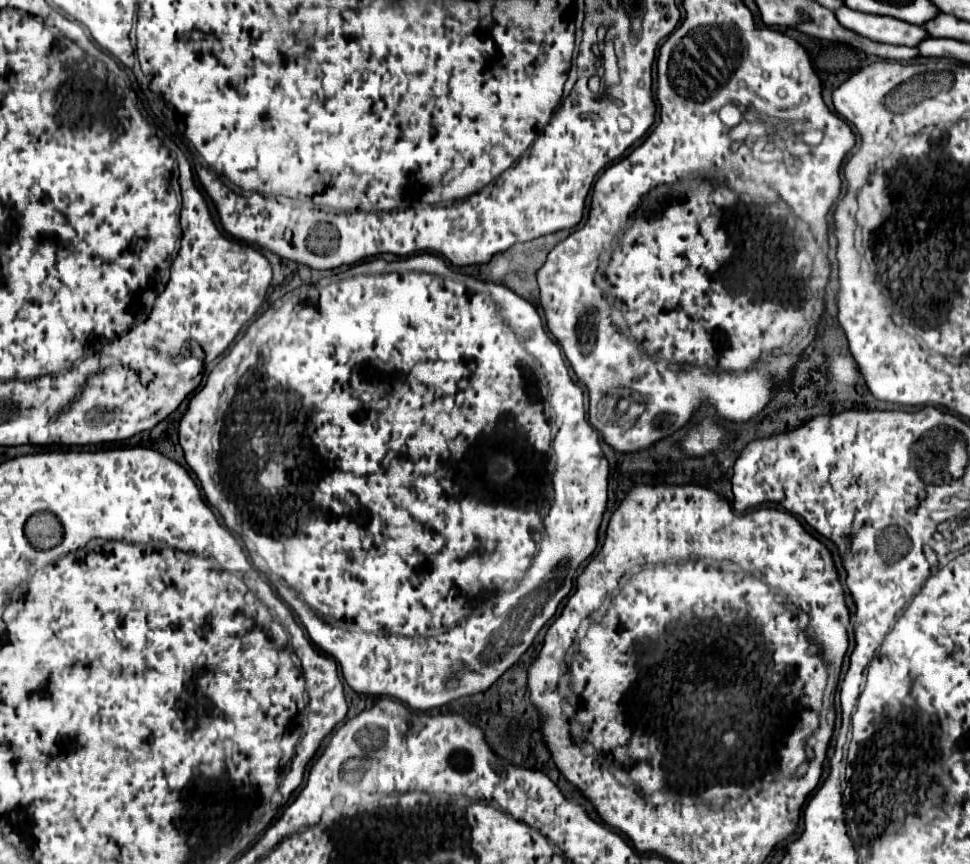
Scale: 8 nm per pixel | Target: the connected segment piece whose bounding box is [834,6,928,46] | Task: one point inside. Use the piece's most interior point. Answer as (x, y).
(882, 28)

